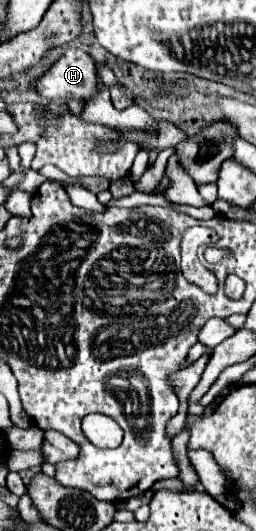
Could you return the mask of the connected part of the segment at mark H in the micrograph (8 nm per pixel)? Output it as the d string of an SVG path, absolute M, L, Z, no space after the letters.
M67 49L37 81L35 91L45 99L91 99L97 93L95 61L81 49Z

